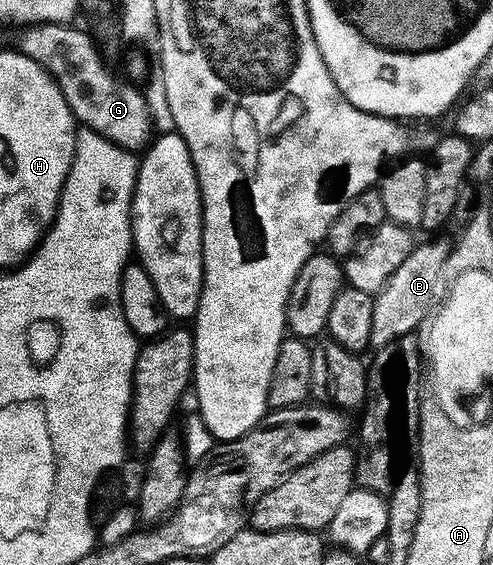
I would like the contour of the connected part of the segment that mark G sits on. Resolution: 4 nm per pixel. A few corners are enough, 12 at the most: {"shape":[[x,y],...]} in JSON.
{"shape":[[71,23],[27,25],[19,51],[83,127],[128,152],[154,129],[143,91]]}

